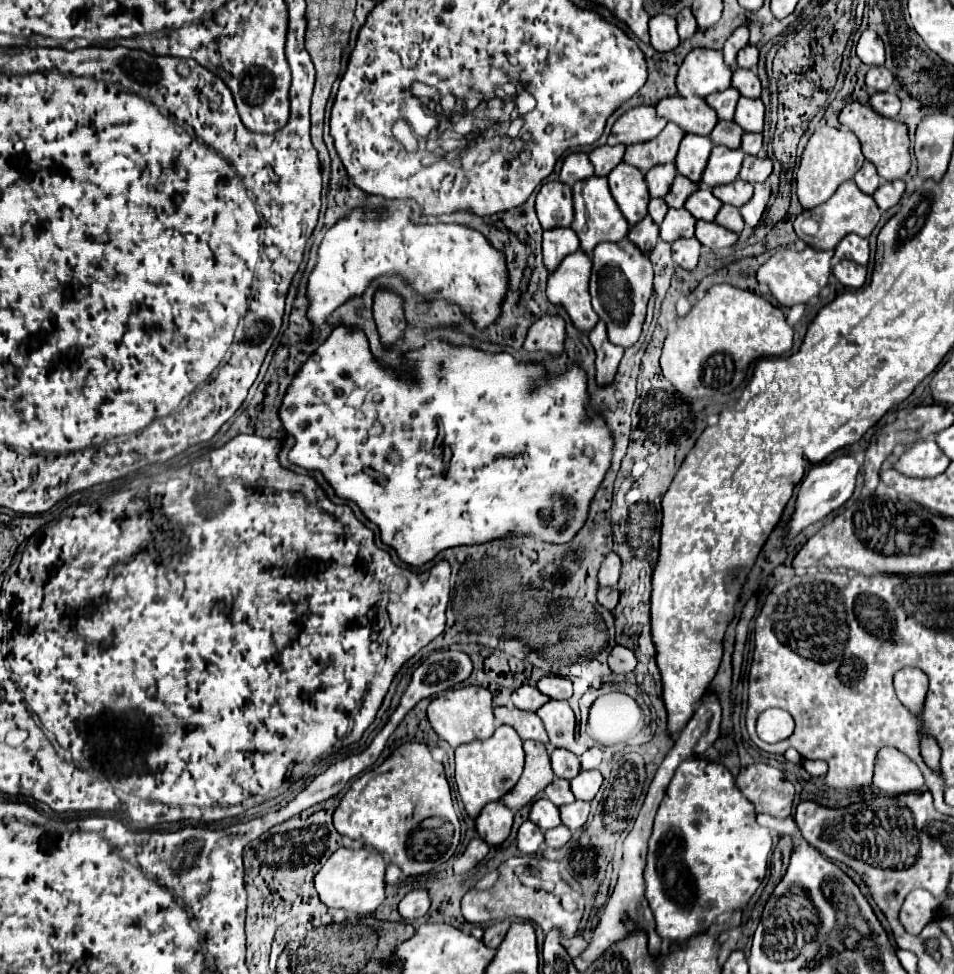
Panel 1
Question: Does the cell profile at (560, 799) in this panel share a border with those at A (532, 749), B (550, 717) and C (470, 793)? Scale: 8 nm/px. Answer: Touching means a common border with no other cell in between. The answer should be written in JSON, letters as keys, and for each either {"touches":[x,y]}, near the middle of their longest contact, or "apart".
{"A":{"touches":[549,782]},"B":"apart","C":"apart"}

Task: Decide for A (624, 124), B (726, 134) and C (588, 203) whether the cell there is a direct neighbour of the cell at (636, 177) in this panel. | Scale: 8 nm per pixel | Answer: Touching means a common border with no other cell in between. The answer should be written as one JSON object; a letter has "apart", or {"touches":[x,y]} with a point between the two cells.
{"A":"apart","B":"apart","C":{"touches":[616,203]}}

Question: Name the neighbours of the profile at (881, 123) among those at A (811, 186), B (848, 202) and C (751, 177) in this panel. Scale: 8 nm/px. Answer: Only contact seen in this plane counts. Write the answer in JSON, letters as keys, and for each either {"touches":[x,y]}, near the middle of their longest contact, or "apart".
{"A":{"touches":[856,138]},"B":"apart","C":"apart"}

